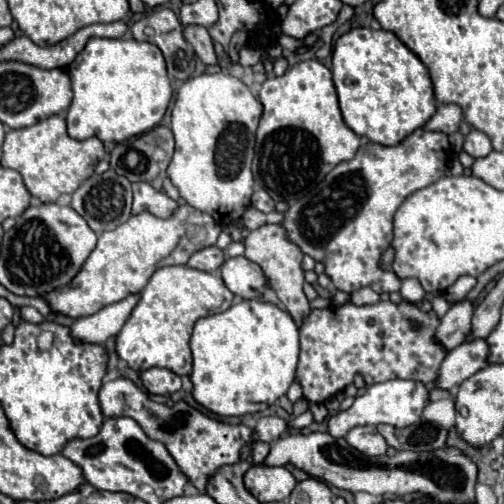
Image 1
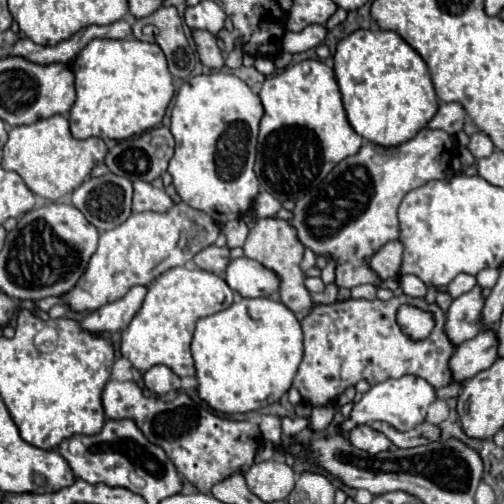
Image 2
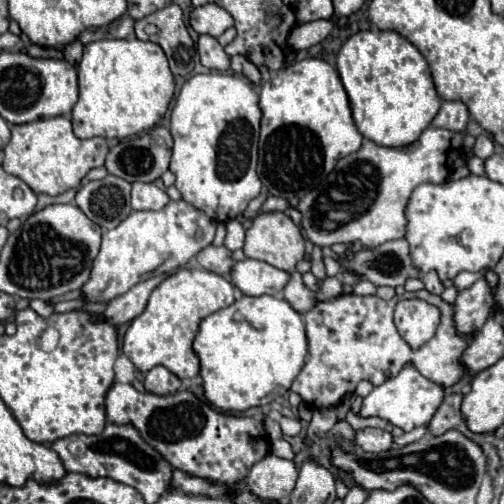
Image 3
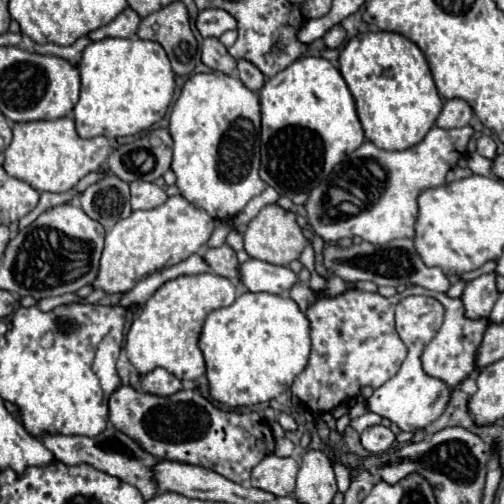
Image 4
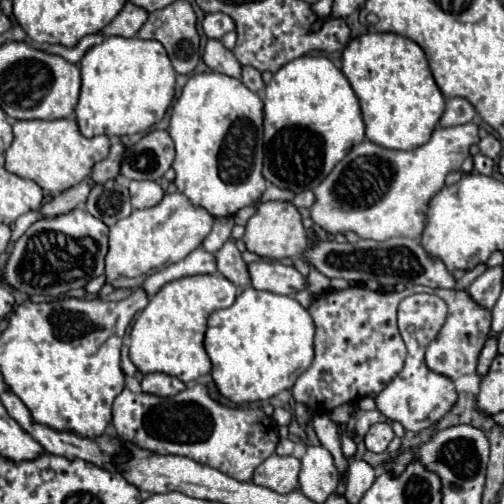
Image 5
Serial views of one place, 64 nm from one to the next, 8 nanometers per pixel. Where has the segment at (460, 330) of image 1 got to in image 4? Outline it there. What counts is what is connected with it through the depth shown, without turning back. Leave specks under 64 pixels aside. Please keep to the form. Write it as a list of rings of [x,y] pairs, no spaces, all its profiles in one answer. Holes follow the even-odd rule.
[[[490,272],[490,274],[484,274],[484,276],[476,278],[474,282],[470,282],[464,288],[460,300],[464,304],[464,316],[466,318],[470,318],[470,320],[488,318],[494,302],[498,300],[496,274]]]

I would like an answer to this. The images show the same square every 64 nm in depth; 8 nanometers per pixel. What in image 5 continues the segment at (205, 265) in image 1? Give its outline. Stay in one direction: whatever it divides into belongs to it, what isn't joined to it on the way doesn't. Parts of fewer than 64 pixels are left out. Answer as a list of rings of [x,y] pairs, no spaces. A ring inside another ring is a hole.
[[[228,240],[216,254],[216,266],[218,266],[218,272],[228,278],[232,284],[236,286],[248,286],[248,268],[246,264],[242,262],[240,258],[240,252],[238,248],[234,246],[232,240]]]

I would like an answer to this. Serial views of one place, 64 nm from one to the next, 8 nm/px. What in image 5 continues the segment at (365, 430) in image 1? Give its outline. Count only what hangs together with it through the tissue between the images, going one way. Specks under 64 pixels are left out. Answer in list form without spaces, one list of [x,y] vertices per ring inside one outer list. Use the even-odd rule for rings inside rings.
[[[380,422],[380,424],[374,424],[366,436],[364,436],[364,444],[370,452],[386,452],[388,444],[392,442],[394,438],[394,432],[390,428],[390,424],[386,422]]]

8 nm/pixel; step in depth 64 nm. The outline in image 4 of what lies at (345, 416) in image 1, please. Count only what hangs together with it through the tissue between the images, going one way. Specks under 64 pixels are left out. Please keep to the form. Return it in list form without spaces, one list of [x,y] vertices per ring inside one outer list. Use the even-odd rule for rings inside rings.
[[[410,354],[404,360],[398,374],[374,390],[374,394],[366,402],[366,408],[368,412],[388,418],[400,430],[414,432],[414,430],[424,430],[428,424],[432,424],[444,412],[448,400],[450,400],[450,388],[442,380],[426,376],[420,358],[416,354]]]

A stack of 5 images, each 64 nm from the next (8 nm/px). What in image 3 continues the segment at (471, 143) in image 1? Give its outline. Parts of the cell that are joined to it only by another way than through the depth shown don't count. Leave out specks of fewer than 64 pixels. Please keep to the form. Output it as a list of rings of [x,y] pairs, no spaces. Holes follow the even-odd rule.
[[[478,136],[476,142],[474,142],[474,148],[472,148],[472,150],[474,150],[474,156],[486,160],[488,156],[494,154],[494,142],[492,142],[490,136]]]

